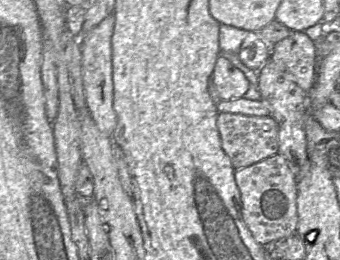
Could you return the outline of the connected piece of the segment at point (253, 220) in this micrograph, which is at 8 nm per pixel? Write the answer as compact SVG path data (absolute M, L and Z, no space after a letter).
M279 154L235 170L234 178L242 202L244 222L257 243L267 243L296 234L297 178Z

